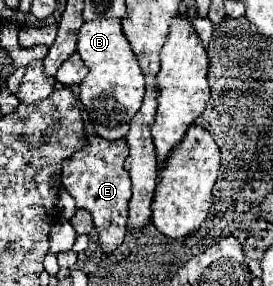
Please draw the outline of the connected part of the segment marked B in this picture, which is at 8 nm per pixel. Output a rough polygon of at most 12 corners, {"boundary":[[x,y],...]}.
{"boundary":[[121,20],[79,30],[79,84],[95,132],[125,138],[145,82]]}

